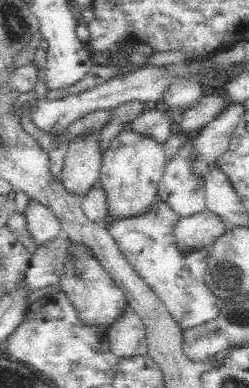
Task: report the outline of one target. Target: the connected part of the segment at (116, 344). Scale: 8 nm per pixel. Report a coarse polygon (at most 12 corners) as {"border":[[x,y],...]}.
{"border":[[131,310],[105,334],[113,358],[148,354],[145,324]]}

